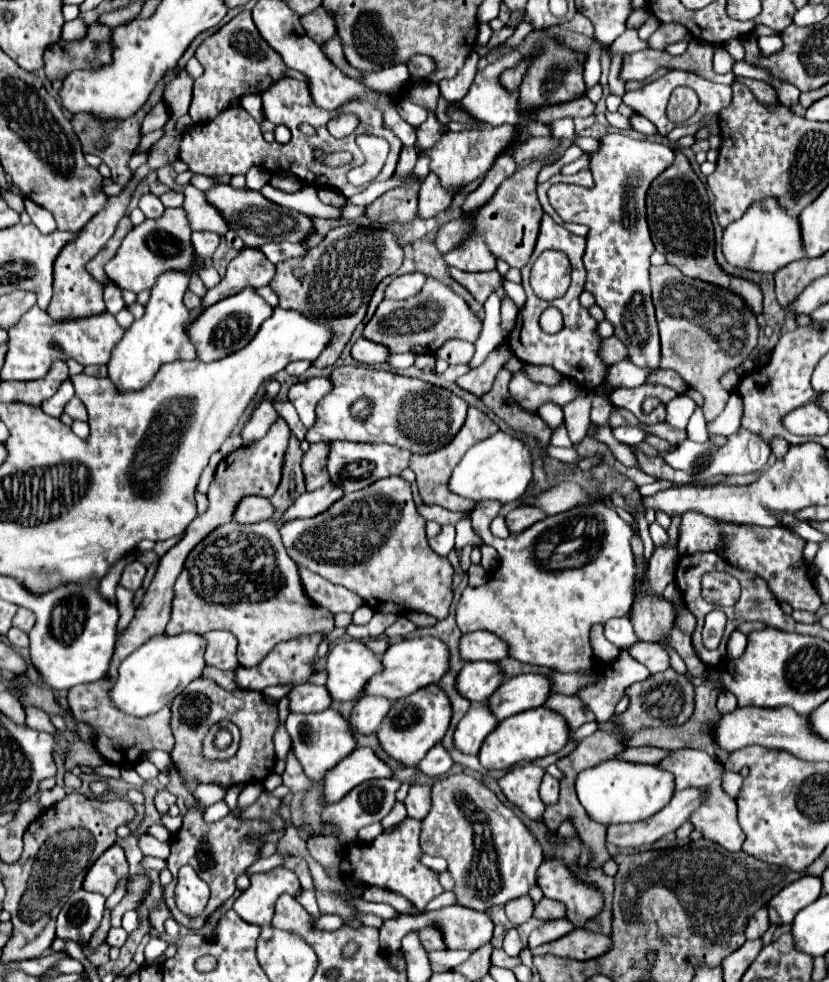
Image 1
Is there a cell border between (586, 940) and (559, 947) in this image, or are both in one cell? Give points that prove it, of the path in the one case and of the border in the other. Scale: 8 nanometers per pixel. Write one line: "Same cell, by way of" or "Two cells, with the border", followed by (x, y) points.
Same cell, by way of (573, 948)

